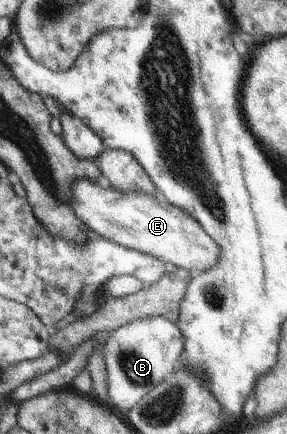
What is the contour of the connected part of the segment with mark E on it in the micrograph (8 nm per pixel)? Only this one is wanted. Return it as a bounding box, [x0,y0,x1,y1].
[70,176,220,274]

